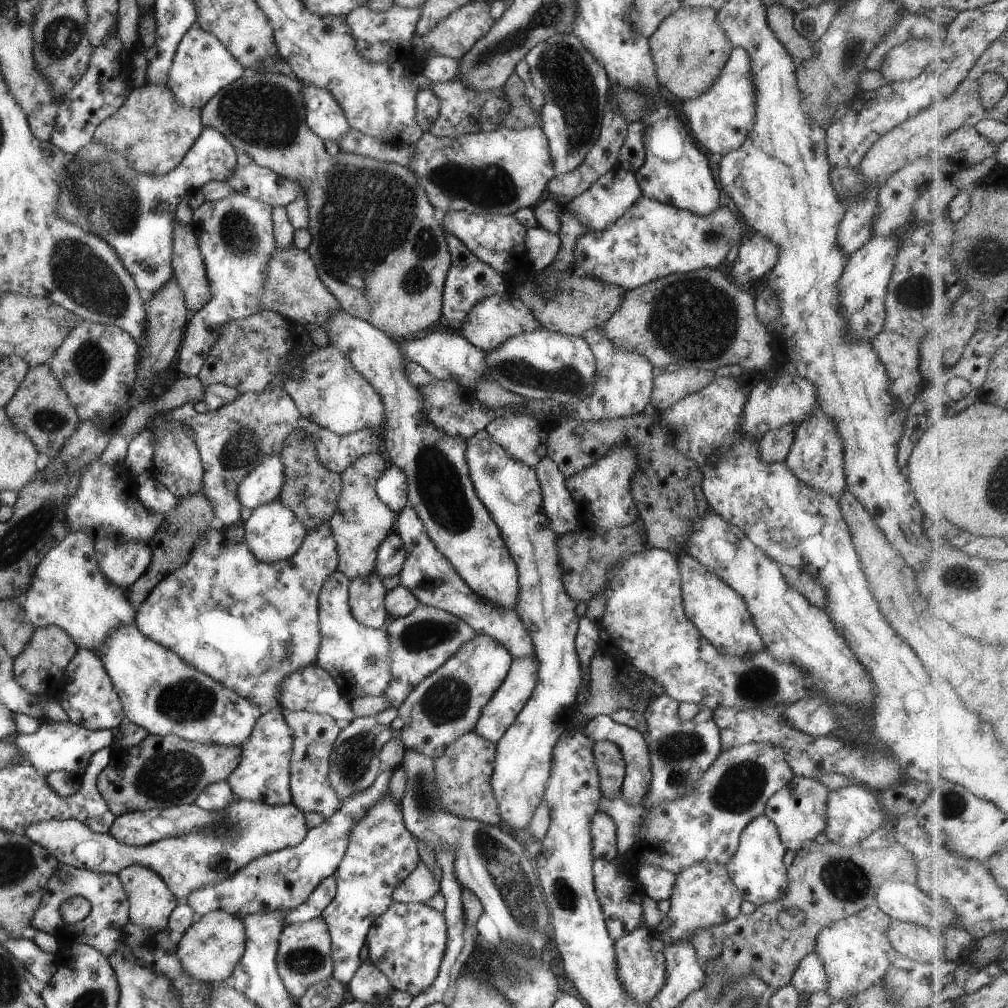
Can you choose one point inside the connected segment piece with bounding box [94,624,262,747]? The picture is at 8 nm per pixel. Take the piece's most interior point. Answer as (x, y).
(159, 692)

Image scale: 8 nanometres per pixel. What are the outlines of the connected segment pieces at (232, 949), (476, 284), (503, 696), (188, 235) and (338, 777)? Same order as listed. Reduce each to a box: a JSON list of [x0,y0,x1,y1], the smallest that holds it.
[[176,910,246,984],[441,230,508,332],[474,654,539,744],[173,224,213,312],[328,715,393,802]]

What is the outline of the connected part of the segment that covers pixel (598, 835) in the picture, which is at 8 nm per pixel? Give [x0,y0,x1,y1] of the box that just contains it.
[591,811,617,860]

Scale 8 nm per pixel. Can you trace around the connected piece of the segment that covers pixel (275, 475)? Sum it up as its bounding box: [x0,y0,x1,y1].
[237,453,285,506]

